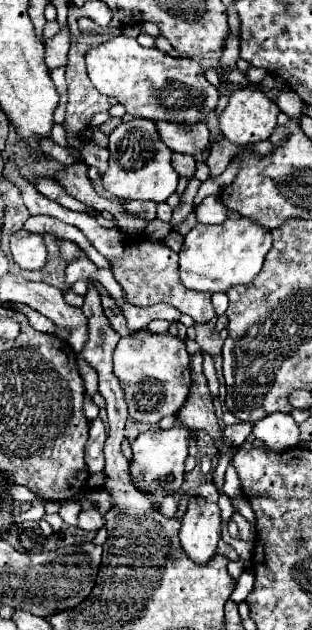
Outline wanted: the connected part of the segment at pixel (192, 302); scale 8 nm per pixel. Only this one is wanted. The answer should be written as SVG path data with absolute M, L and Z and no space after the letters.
M142 240L136 244L128 244L126 252L118 260L112 262L112 272L118 284L126 292L126 300L136 306L152 306L158 302L166 302L176 306L182 314L194 318L194 322L208 322L216 316L210 294L200 294L196 290L188 290L178 282L178 254L172 252L168 246L160 244L158 240Z

